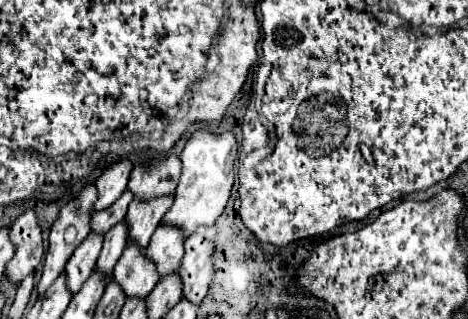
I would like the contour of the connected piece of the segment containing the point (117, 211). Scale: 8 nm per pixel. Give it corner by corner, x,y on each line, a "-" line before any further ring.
129,189
123,191
123,195
111,207
93,215
91,229
99,229
99,233
105,233
107,229
111,229
111,225
117,225
125,217
127,207
129,207
131,201
133,201
133,193

